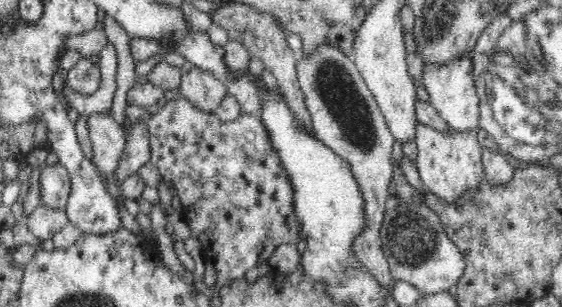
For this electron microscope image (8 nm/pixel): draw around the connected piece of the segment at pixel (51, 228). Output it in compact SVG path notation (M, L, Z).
M40 204L28 216L27 228L32 236L43 242L49 242L67 222L68 218L64 209L54 210Z

